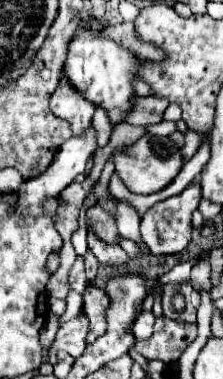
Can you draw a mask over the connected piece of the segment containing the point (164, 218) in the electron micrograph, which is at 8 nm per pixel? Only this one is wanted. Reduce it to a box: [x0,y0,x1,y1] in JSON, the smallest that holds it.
[141,182,201,254]

